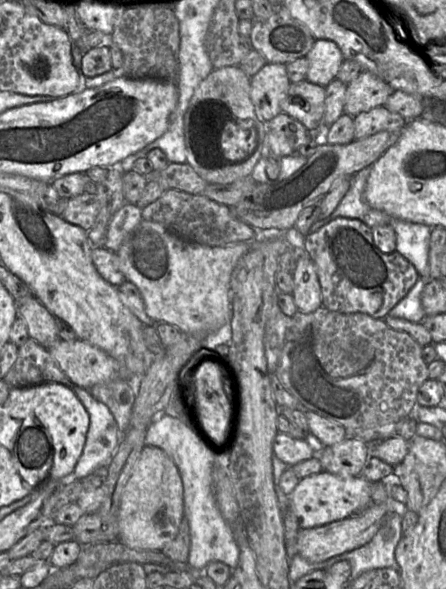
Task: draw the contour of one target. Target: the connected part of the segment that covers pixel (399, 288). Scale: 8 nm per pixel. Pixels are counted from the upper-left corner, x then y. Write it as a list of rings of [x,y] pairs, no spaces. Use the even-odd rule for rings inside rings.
[[[337,217],[305,236],[304,251],[314,263],[321,286],[322,306],[340,313],[365,313],[384,319],[419,279],[414,265],[399,252],[383,253],[374,243],[372,229],[362,221]]]

